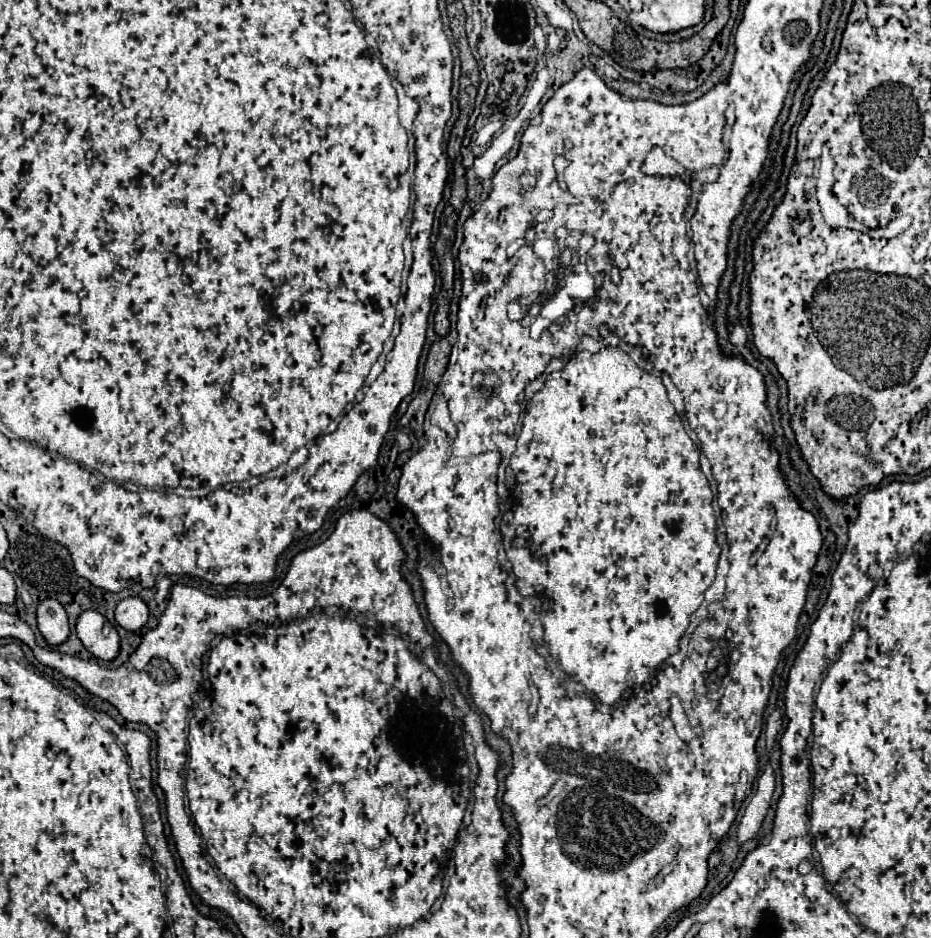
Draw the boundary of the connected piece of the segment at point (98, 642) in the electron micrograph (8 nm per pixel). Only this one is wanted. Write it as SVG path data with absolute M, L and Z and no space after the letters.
M86 610L80 614L76 622L76 634L84 648L100 660L112 660L120 650L116 628L96 610Z

